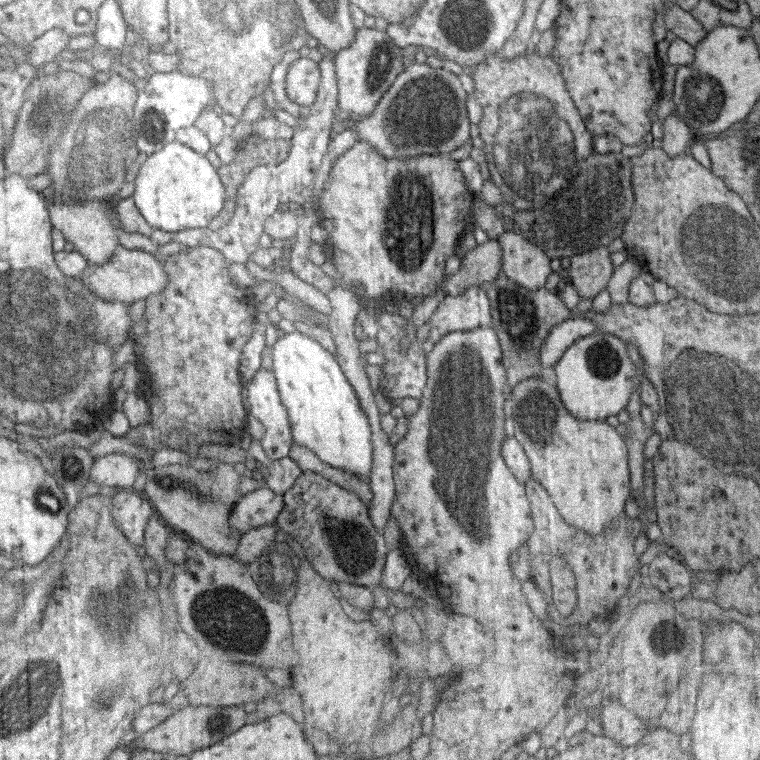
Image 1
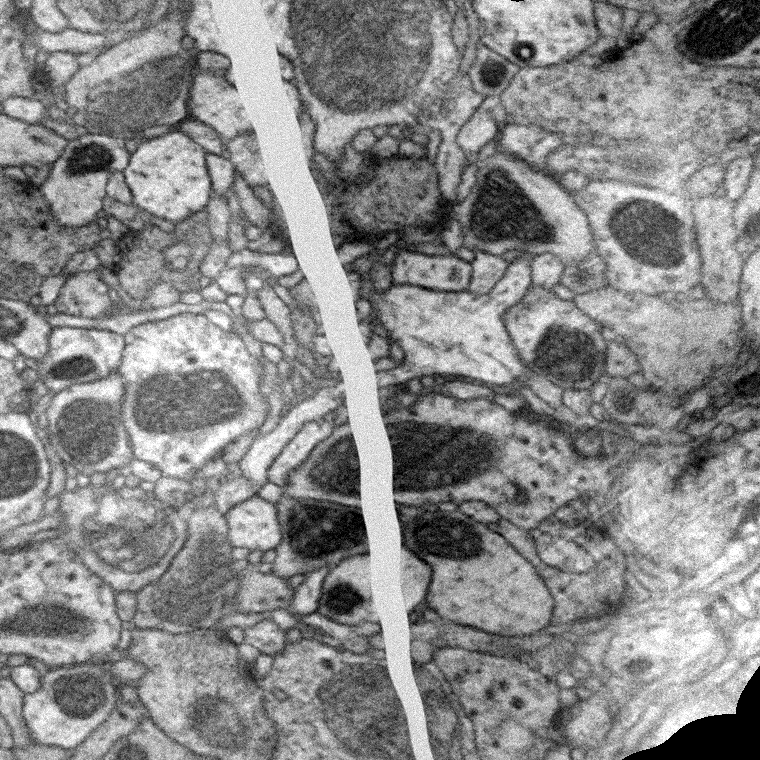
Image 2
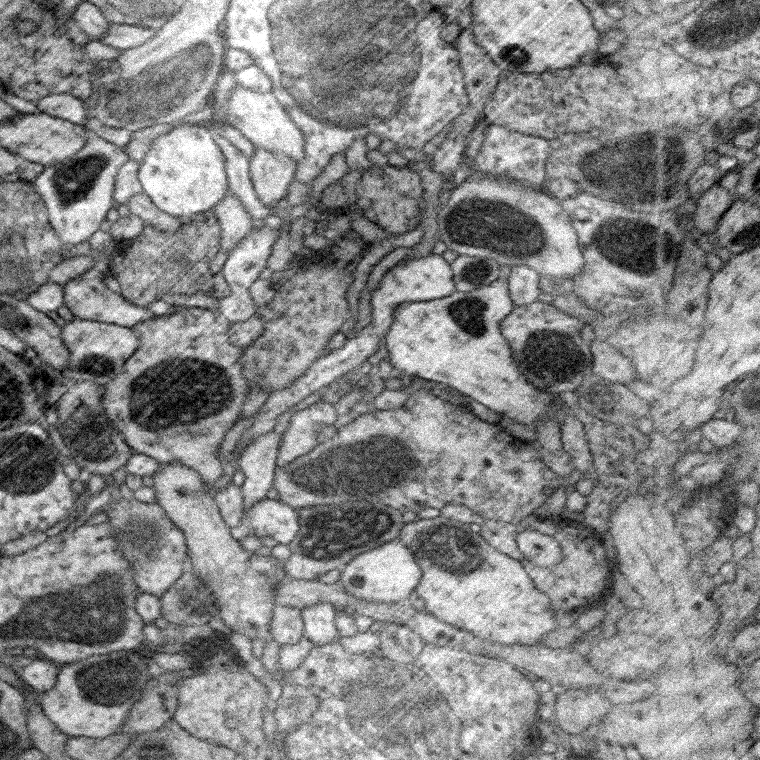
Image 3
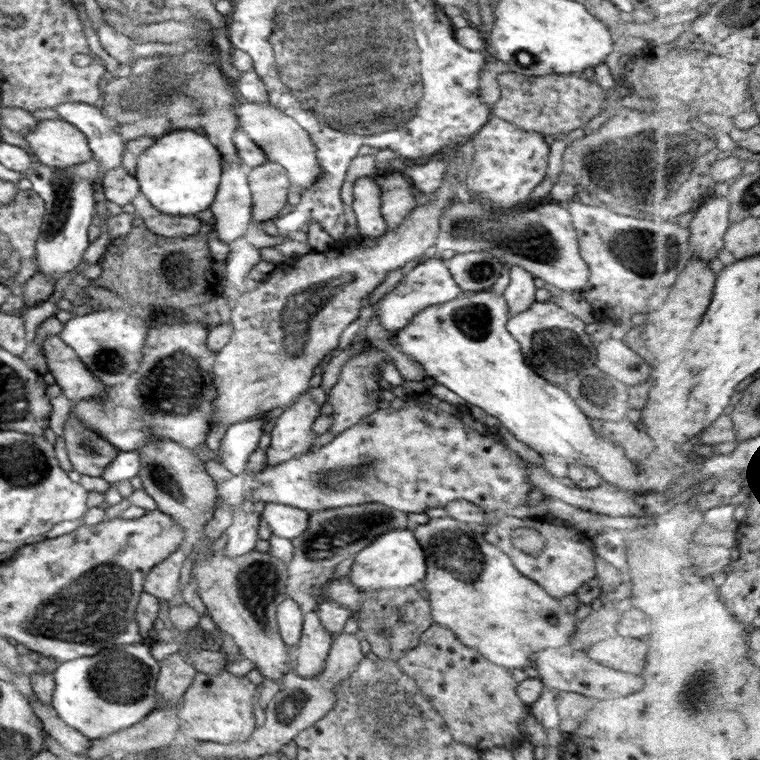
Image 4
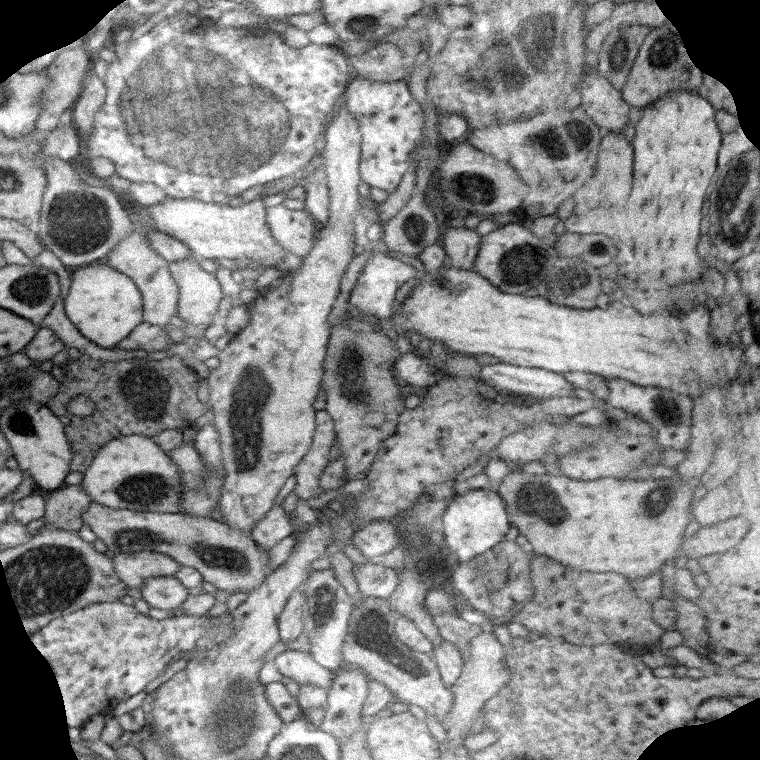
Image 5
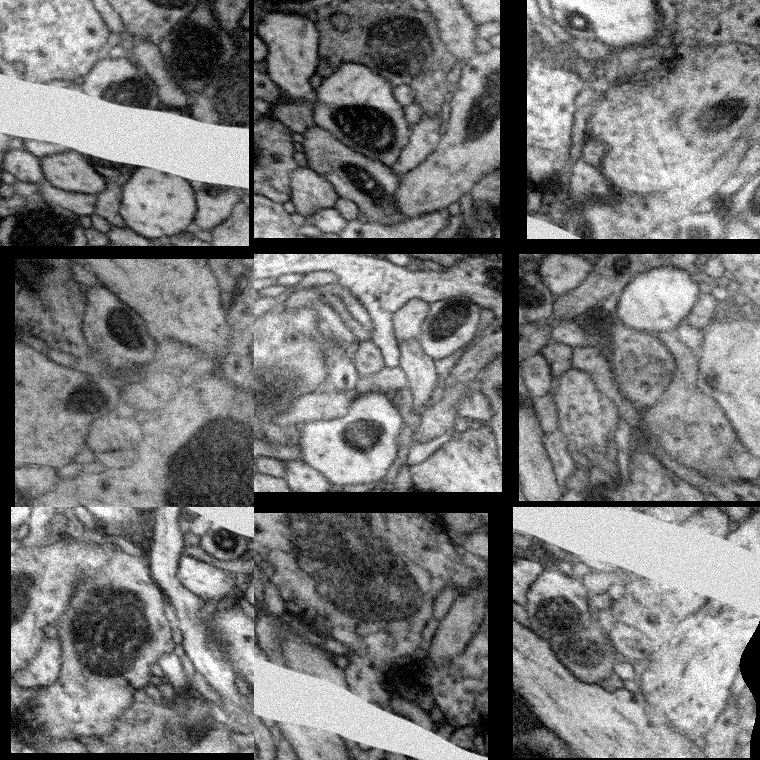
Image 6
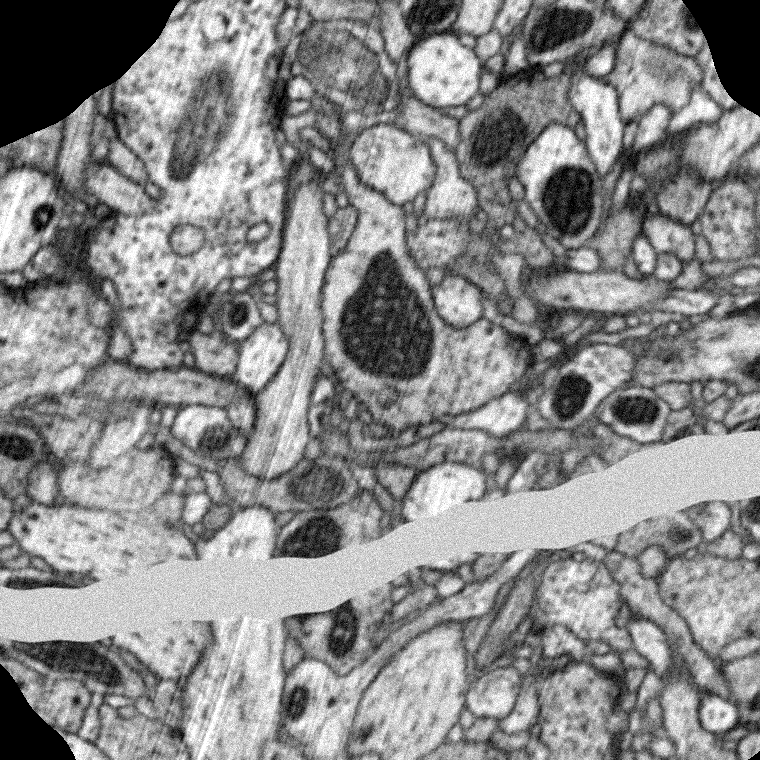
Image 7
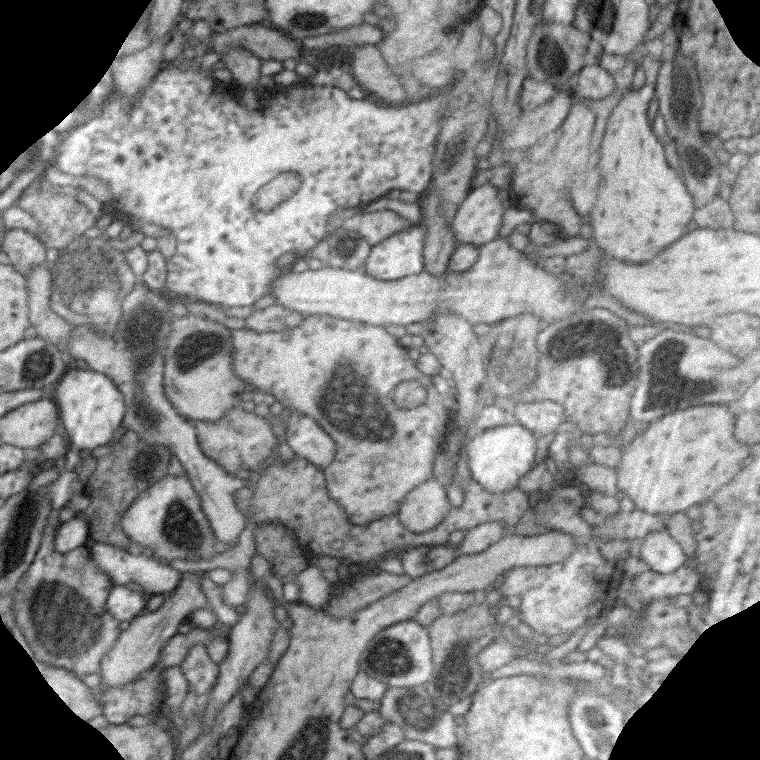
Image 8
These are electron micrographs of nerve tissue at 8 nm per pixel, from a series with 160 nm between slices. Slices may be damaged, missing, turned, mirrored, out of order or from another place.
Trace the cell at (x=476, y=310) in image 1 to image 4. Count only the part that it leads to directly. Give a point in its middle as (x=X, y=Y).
(x=291, y=435)

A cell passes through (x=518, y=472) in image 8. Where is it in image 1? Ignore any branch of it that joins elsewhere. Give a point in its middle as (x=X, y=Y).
(x=595, y=375)

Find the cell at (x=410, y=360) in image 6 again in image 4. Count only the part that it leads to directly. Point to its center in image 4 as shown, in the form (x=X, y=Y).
(x=161, y=581)

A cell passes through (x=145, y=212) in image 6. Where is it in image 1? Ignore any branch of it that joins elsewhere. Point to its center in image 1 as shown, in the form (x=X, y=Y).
(x=176, y=188)

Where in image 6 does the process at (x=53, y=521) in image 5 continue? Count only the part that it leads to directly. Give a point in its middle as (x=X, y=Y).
(x=295, y=114)

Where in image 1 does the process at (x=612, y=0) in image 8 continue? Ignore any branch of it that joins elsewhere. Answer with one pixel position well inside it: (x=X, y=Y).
(x=188, y=729)

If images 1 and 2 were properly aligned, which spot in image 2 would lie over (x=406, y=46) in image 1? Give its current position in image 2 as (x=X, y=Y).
(x=35, y=402)

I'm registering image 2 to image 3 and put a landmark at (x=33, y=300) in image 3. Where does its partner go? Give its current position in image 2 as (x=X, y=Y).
(x=26, y=302)

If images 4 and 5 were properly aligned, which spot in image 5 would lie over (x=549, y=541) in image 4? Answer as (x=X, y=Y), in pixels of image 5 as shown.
(x=606, y=438)

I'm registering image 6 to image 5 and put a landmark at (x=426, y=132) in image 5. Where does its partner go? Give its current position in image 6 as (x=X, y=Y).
(x=566, y=145)

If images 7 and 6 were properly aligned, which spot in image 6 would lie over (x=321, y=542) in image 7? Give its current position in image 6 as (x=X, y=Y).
(x=33, y=267)

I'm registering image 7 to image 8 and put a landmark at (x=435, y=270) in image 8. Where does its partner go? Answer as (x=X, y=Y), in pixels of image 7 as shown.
(x=259, y=401)

